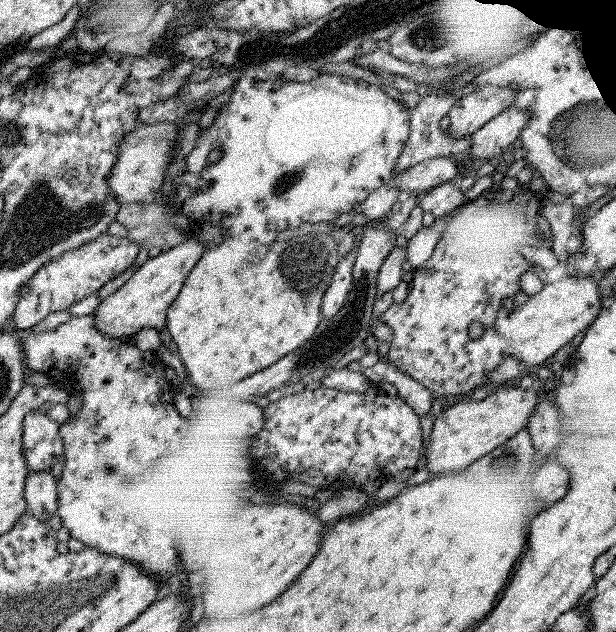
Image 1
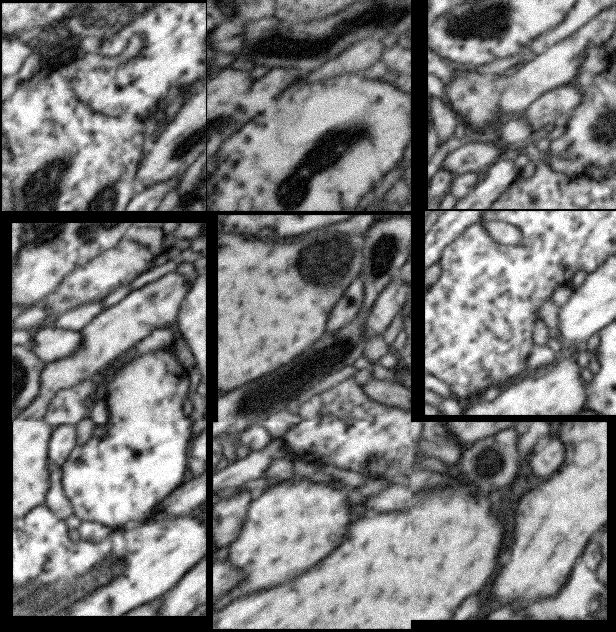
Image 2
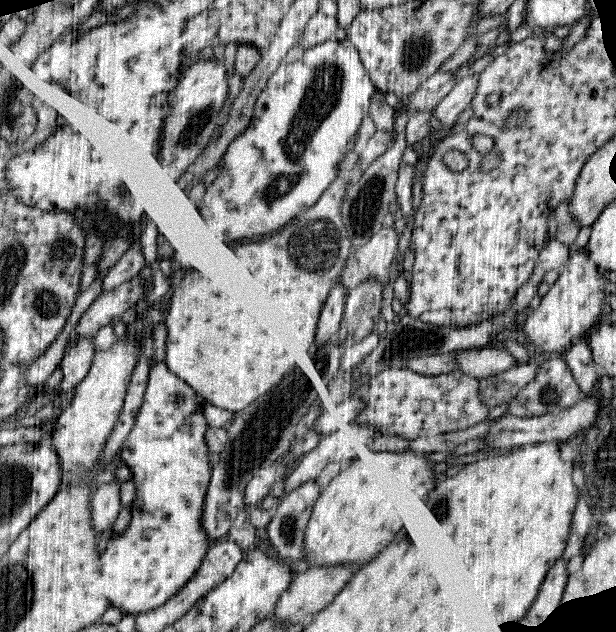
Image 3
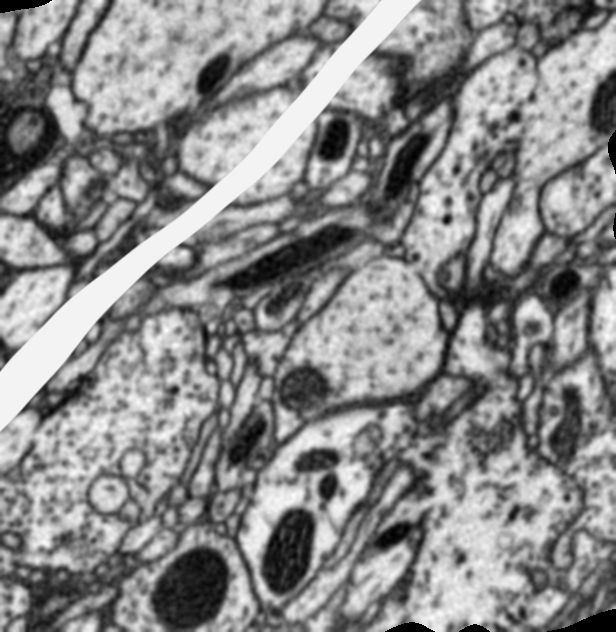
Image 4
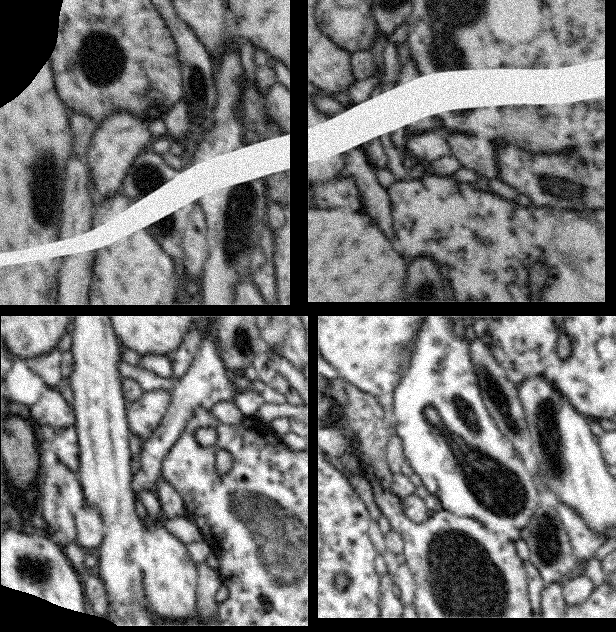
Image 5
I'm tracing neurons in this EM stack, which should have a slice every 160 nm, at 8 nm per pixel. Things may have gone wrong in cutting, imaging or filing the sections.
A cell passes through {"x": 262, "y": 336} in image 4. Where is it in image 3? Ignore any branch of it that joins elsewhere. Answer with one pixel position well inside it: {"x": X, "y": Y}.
{"x": 374, "y": 259}

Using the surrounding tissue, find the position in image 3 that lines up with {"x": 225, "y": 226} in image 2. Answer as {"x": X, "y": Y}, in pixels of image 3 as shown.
{"x": 175, "y": 269}

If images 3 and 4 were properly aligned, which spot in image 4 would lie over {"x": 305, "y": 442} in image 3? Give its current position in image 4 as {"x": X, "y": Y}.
{"x": 330, "y": 206}

